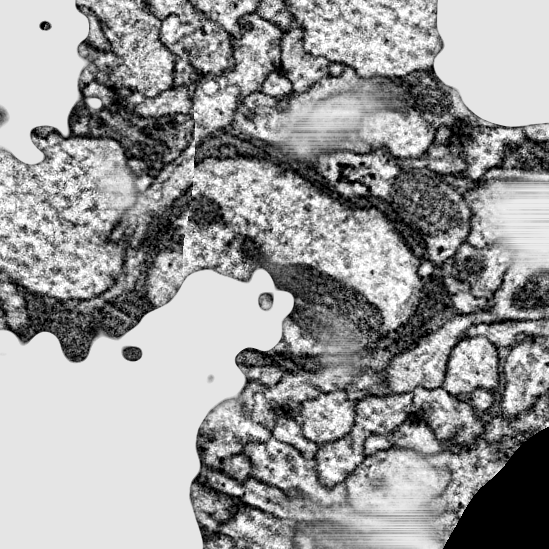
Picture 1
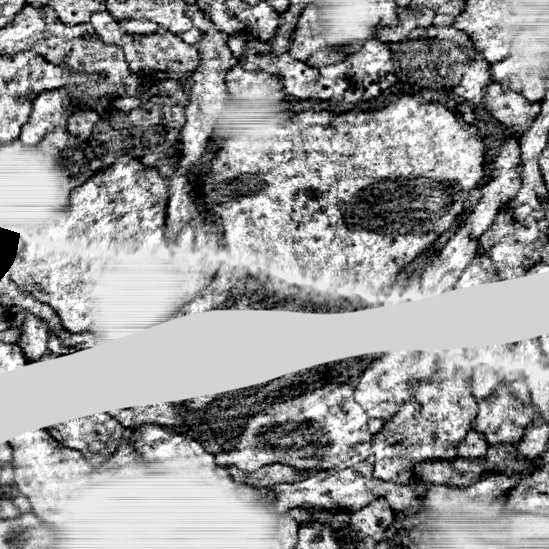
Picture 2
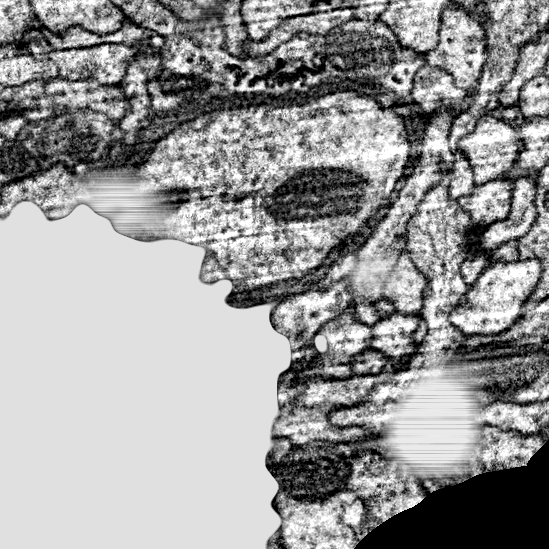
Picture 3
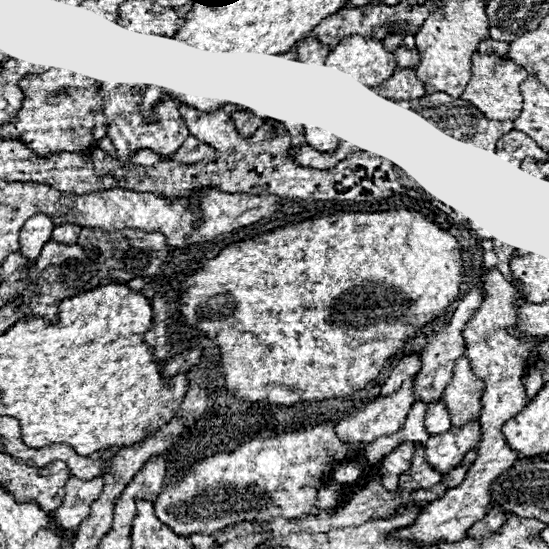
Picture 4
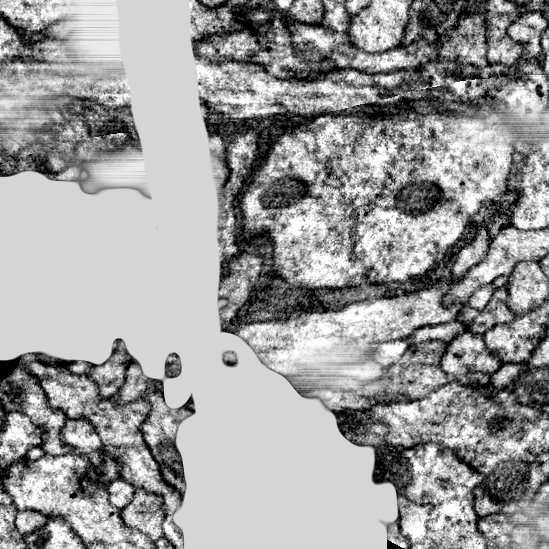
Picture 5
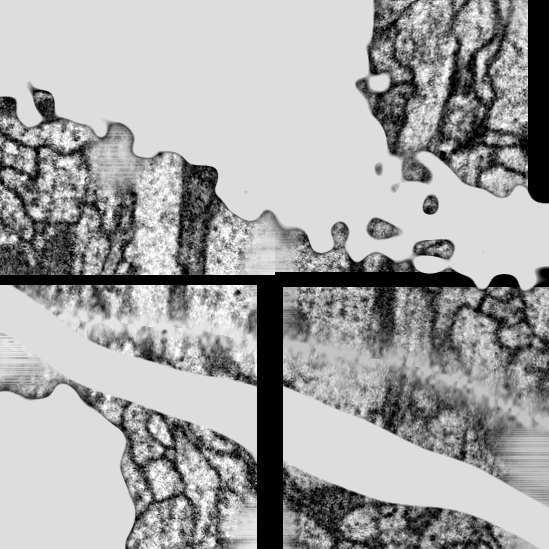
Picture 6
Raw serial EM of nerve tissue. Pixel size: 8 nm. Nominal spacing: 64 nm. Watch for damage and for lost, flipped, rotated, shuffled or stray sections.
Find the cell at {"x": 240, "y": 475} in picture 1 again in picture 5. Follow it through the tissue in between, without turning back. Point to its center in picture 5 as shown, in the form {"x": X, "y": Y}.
{"x": 467, "y": 353}

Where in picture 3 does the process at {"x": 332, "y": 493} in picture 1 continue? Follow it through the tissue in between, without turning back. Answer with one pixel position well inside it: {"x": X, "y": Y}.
{"x": 393, "y": 336}

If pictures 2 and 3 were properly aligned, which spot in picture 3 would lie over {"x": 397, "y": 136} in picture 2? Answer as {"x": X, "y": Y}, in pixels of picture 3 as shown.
{"x": 324, "y": 124}

